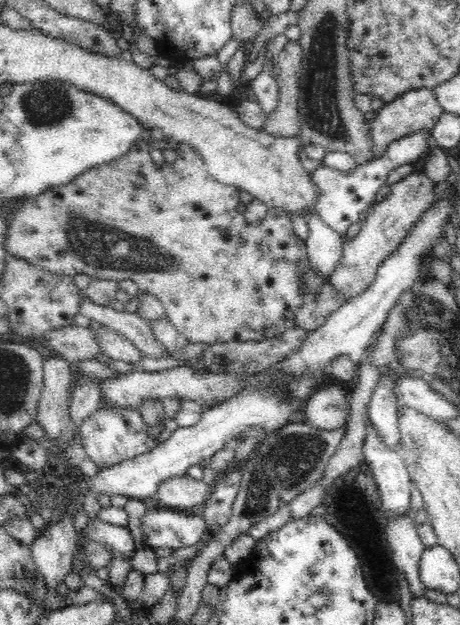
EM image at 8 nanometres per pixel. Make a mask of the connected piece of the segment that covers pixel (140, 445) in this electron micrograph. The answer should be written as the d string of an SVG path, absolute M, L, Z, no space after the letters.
M101 407L80 422L81 443L85 445L85 453L89 460L95 462L99 469L106 469L123 460L151 453L160 446L158 438L147 435L147 423L139 408Z

